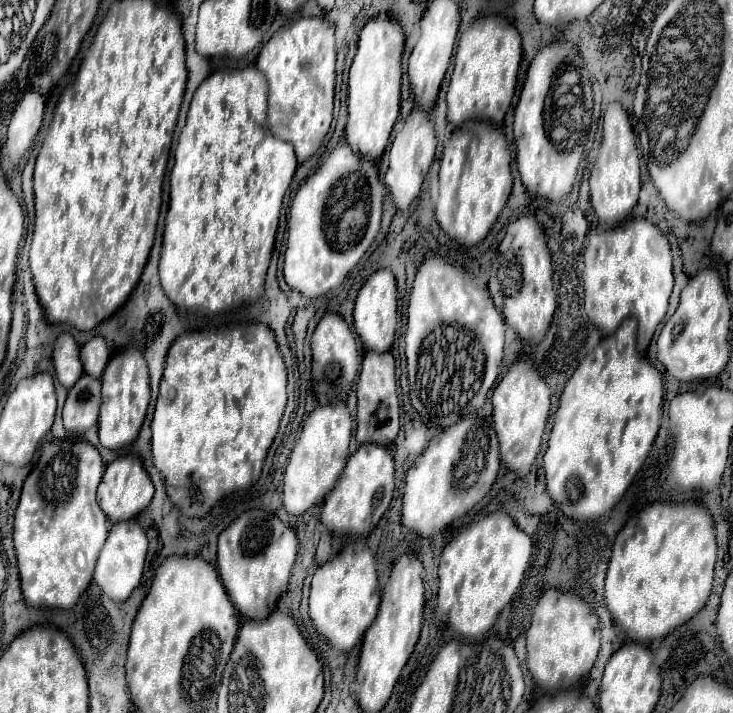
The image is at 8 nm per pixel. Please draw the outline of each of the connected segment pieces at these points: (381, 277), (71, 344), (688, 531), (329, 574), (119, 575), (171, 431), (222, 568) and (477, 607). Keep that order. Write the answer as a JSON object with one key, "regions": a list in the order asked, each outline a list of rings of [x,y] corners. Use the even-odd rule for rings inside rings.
{"regions":[[[[378,269],[364,283],[364,287],[360,289],[360,293],[356,297],[356,305],[354,305],[354,329],[360,335],[360,339],[362,339],[362,343],[368,351],[384,353],[392,347],[394,333],[396,333],[396,323],[398,323],[396,311],[398,311],[396,279],[394,279],[390,269]]],[[[64,333],[56,339],[52,359],[54,359],[54,369],[56,369],[58,381],[66,389],[70,389],[76,383],[76,379],[80,379],[80,375],[84,373],[82,363],[80,363],[80,347],[76,345],[72,335]]],[[[652,503],[618,533],[606,573],[604,597],[616,625],[632,641],[650,643],[690,621],[708,601],[716,565],[716,537],[710,511],[698,503]]],[[[350,543],[346,545],[334,559],[324,563],[314,579],[312,579],[312,589],[310,589],[310,619],[320,635],[328,639],[328,643],[338,651],[338,653],[348,653],[352,647],[356,647],[362,639],[366,629],[374,623],[380,607],[380,591],[378,591],[378,577],[376,577],[376,561],[372,551],[362,543]]],[[[136,519],[130,521],[122,521],[116,523],[100,551],[98,557],[98,565],[96,565],[96,573],[94,573],[94,581],[98,583],[98,587],[116,603],[124,603],[130,593],[140,585],[142,581],[142,573],[144,573],[144,561],[146,561],[146,553],[148,553],[148,539],[146,533],[142,531],[142,527],[136,523]]],[[[262,323],[252,325],[248,333],[244,335],[240,327],[216,333],[188,331],[168,351],[152,419],[152,459],[166,481],[170,501],[186,517],[206,517],[222,497],[254,485],[262,475],[264,459],[278,433],[286,405],[286,365],[270,327]]],[[[264,509],[242,513],[222,531],[218,539],[218,573],[232,603],[246,619],[266,619],[276,609],[278,597],[288,589],[296,553],[296,533]]],[[[498,509],[480,521],[470,523],[452,539],[440,559],[440,589],[436,613],[456,633],[480,637],[492,629],[500,611],[518,591],[532,555],[532,539],[516,527],[512,517]]]]}

